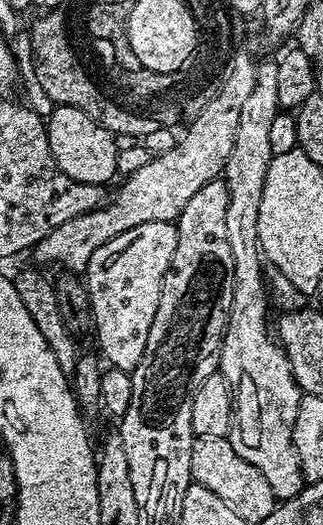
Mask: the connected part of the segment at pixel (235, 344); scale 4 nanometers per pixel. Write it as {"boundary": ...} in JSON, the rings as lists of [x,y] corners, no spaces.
{"boundary":[[[269,60],[269,62],[261,61],[256,68],[256,83],[254,84],[254,88],[250,91],[250,96],[244,101],[244,105],[242,107],[242,116],[238,119],[238,136],[234,136],[234,148],[230,148],[230,160],[226,160],[226,164],[224,165],[223,179],[226,184],[226,188],[230,192],[230,205],[226,208],[226,241],[230,244],[230,256],[234,256],[234,280],[236,283],[234,284],[234,292],[232,293],[232,307],[230,308],[230,316],[228,317],[228,327],[226,328],[226,332],[224,333],[224,343],[220,346],[220,364],[218,367],[219,373],[223,374],[224,378],[228,382],[228,385],[232,388],[232,400],[234,403],[234,425],[232,427],[232,431],[228,433],[227,439],[231,442],[232,447],[234,448],[234,452],[238,452],[238,456],[242,456],[242,460],[250,460],[250,464],[254,464],[254,468],[258,468],[258,472],[262,472],[262,476],[266,476],[266,481],[270,484],[270,488],[274,488],[274,496],[278,500],[283,500],[285,498],[293,498],[294,496],[298,496],[298,492],[303,490],[306,483],[304,480],[304,474],[300,471],[300,461],[298,460],[298,452],[294,448],[294,440],[292,439],[292,433],[294,432],[294,420],[298,416],[298,404],[300,403],[302,397],[302,391],[300,386],[294,380],[294,372],[290,368],[290,360],[284,354],[284,349],[280,347],[279,341],[274,337],[273,331],[270,329],[270,322],[268,326],[268,314],[270,315],[270,305],[268,301],[268,292],[265,289],[265,263],[262,261],[262,251],[260,248],[260,237],[258,236],[258,204],[262,204],[262,188],[266,188],[266,172],[270,168],[270,160],[272,159],[274,153],[274,147],[272,147],[272,125],[276,122],[276,114],[279,115],[281,113],[280,105],[278,104],[278,87],[277,87],[277,77],[278,77],[278,68],[276,67],[275,61]]]}

